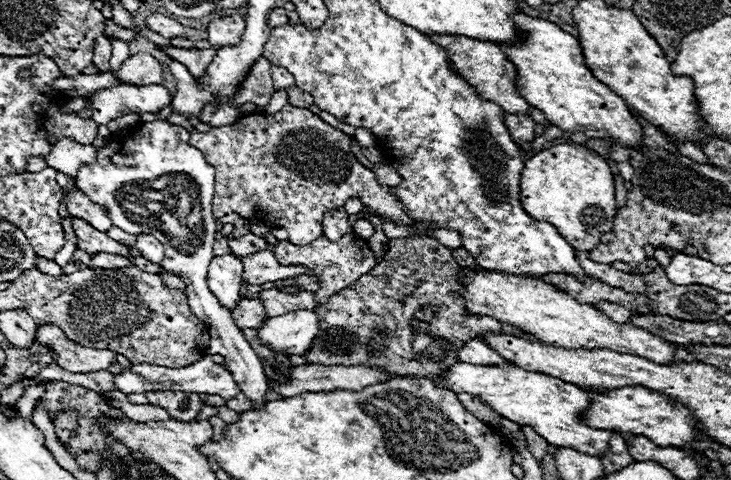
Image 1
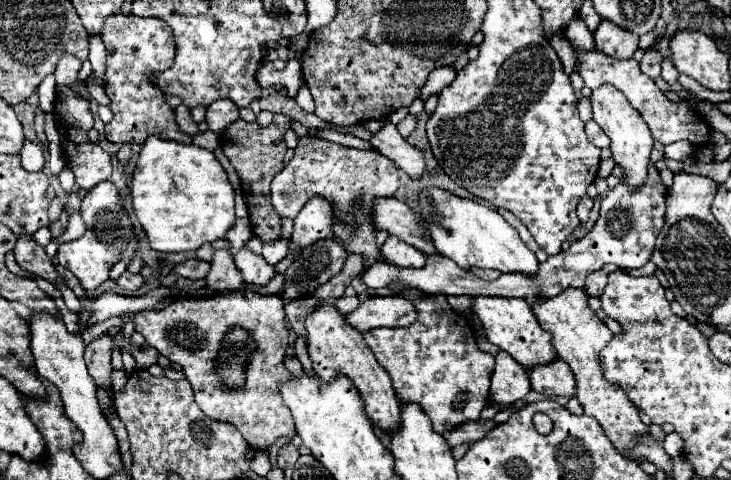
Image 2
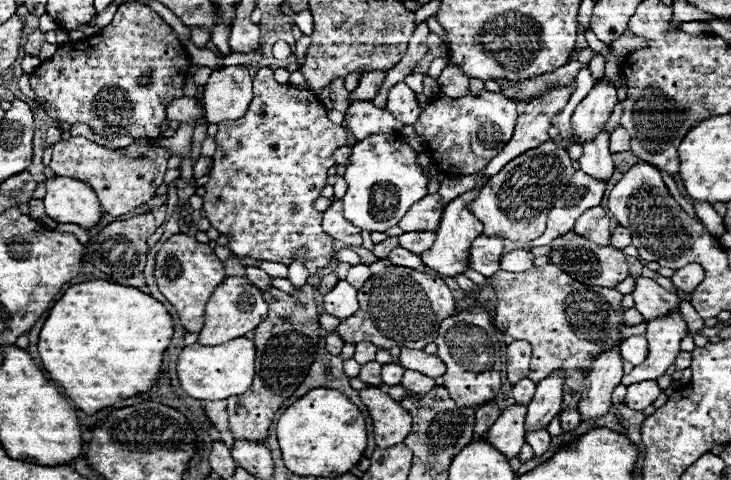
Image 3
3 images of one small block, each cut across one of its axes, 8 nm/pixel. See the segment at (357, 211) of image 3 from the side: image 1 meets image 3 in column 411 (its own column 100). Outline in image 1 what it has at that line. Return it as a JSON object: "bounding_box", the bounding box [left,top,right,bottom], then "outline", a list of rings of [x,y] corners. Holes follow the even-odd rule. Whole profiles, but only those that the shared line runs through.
{"bounding_box":[74,118,268,408],"outline":[[[164,118],[154,122],[138,122],[124,136],[114,136],[104,146],[96,148],[96,162],[80,166],[74,186],[82,190],[94,204],[104,206],[110,214],[112,226],[128,234],[152,234],[164,244],[166,256],[162,268],[178,276],[186,290],[190,310],[208,326],[210,344],[208,354],[220,354],[226,358],[238,388],[254,402],[254,408],[264,406],[264,394],[268,390],[264,368],[256,352],[250,348],[240,328],[234,324],[232,314],[222,308],[216,296],[208,288],[208,266],[212,262],[212,244],[216,234],[216,220],[212,214],[214,198],[214,168],[206,162],[204,154],[190,146],[190,132],[182,126],[170,124]],[[158,178],[158,190],[152,190],[148,182]],[[146,184],[146,186],[144,186]],[[166,200],[174,200],[168,204]],[[180,200],[180,228],[170,232],[164,228],[160,216],[170,208],[176,208]]]}

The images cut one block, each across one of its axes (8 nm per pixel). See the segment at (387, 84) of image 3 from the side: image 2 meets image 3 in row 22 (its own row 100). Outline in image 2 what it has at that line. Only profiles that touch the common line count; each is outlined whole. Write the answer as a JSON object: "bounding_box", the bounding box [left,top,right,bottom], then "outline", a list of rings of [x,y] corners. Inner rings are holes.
{"bounding_box":[418,66,456,102],"outline":[[[442,66],[442,68],[436,68],[436,72],[432,72],[432,76],[426,80],[424,88],[418,92],[418,98],[422,102],[428,100],[428,96],[432,94],[438,94],[444,86],[448,86],[452,80],[456,78],[456,70],[452,66]]]}

